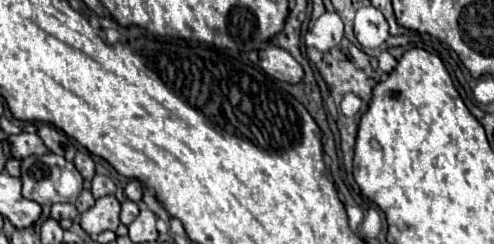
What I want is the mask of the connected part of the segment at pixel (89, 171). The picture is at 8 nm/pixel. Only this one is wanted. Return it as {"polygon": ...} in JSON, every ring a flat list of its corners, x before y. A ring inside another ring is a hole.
{"polygon":[[77,152,77,156,75,156,73,162,75,162,79,174,81,174,85,180,91,180,91,178,95,176,95,162,91,160,89,154,85,154,85,152]]}

